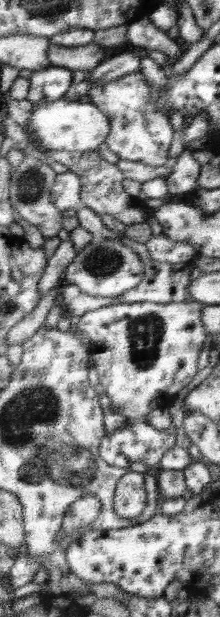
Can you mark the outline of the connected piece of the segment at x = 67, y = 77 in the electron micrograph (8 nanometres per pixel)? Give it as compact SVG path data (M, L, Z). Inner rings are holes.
M51 65L44 70L33 72L30 78L32 90L27 99L35 105L40 105L64 98L66 90L72 84L72 71L72 69Z

